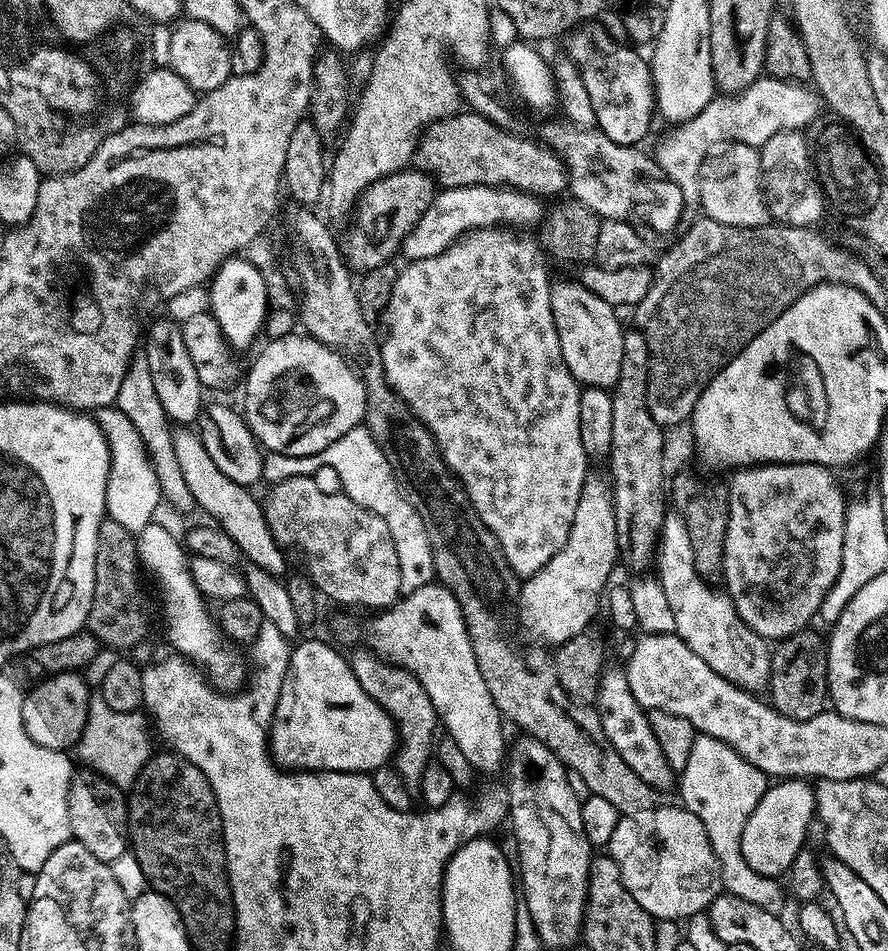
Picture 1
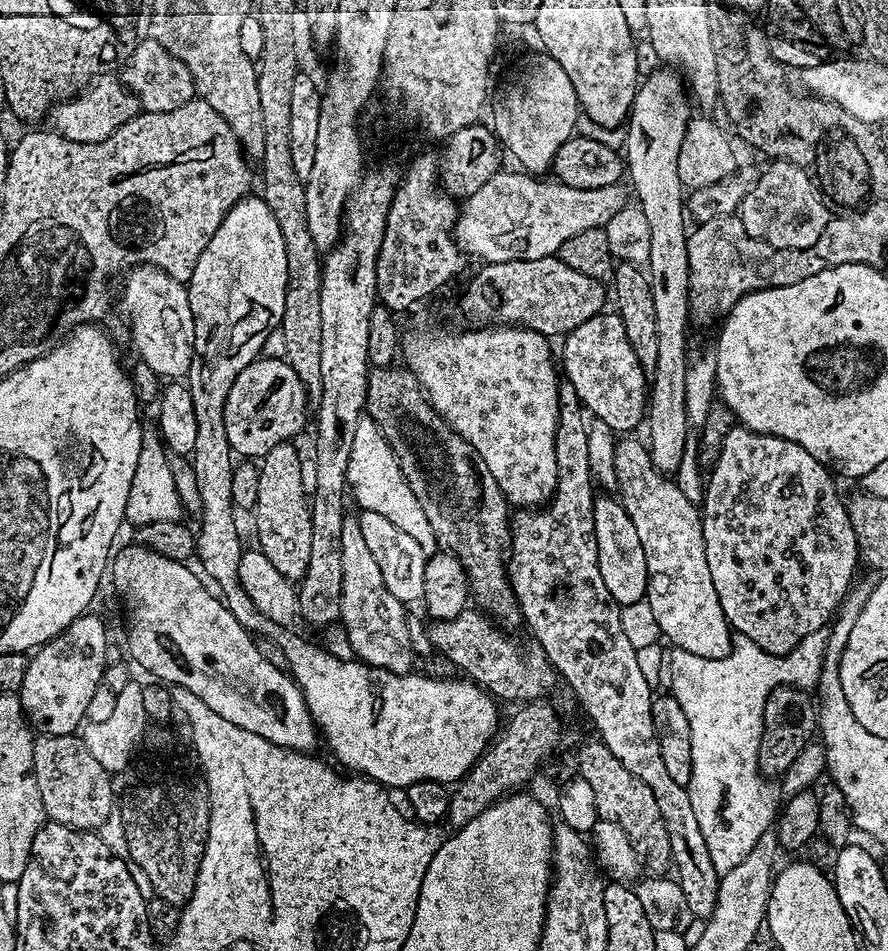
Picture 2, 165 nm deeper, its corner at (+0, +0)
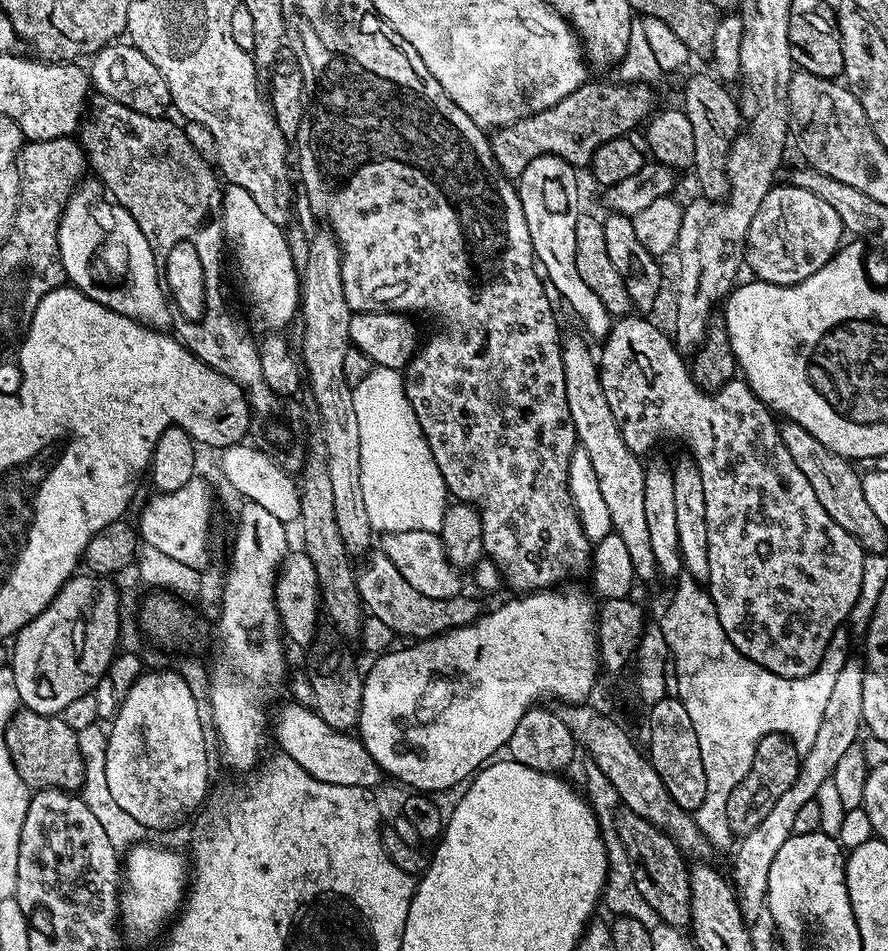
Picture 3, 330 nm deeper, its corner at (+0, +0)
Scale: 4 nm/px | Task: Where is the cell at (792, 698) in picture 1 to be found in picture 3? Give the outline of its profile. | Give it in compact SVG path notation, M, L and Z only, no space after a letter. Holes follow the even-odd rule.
M777 732L766 734L766 738L758 742L751 770L746 774L746 778L742 778L742 782L738 782L726 802L726 818L733 837L750 834L750 830L754 830L754 826L758 826L758 822L762 822L762 818L770 814L774 802L778 802L778 798L782 798L782 794L786 794L790 786L794 786L801 759L802 753L792 745L792 741Z

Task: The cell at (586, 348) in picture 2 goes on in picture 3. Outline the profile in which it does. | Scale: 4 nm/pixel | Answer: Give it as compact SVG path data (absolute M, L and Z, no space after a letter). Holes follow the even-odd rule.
M629 314L619 317L613 323L609 334L602 341L604 349L598 352L598 367L600 369L600 381L602 390L606 394L606 403L610 405L610 411L614 413L614 422L618 422L618 430L622 430L622 442L630 446L630 450L637 456L644 458L655 444L663 440L684 440L689 448L691 459L695 460L698 470L702 474L702 490L706 490L706 526L708 527L708 545L710 546L710 574L706 581L706 589L712 597L714 606L717 607L718 621L722 624L730 642L748 659L752 659L758 665L765 667L774 674L786 678L802 678L814 671L822 662L826 654L827 644L831 640L836 628L841 627L851 614L851 607L858 599L862 585L862 562L865 555L864 547L860 545L826 510L822 510L822 502L814 495L810 482L806 482L802 470L794 466L794 458L790 458L790 450L780 437L778 420L775 415L754 394L747 380L737 378L731 380L722 390L706 393L692 379L692 373L685 357L676 348L675 343L660 328L651 324L651 319L640 314Z

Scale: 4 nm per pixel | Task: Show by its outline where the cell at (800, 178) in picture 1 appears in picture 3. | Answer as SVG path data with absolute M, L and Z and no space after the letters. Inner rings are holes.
M774 186L766 194L762 206L758 206L758 214L754 214L754 222L750 222L748 242L746 245L746 268L757 280L765 280L768 284L797 284L810 278L826 262L832 259L842 247L845 239L844 224L834 214L834 209L818 194L810 194L810 190L793 188L791 186Z

